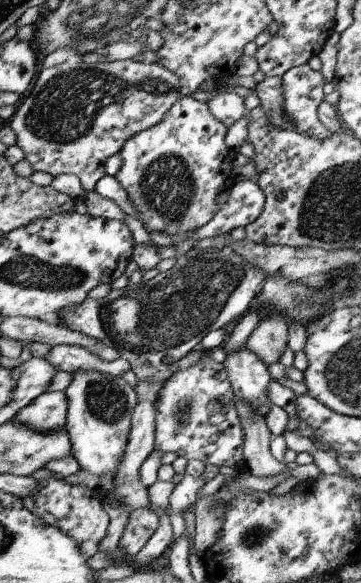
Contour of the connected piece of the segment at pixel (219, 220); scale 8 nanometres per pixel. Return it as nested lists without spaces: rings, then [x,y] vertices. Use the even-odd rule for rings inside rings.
[[[237,181],[232,184],[230,194],[221,210],[208,223],[196,230],[197,238],[229,233],[232,228],[253,222],[264,207],[264,196],[255,181]]]

